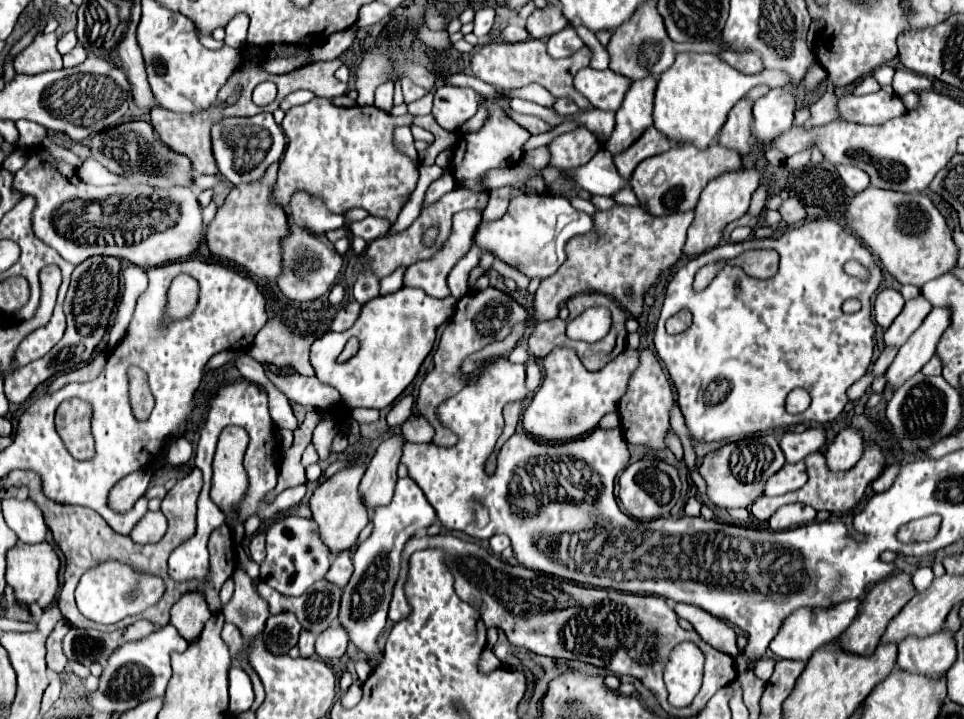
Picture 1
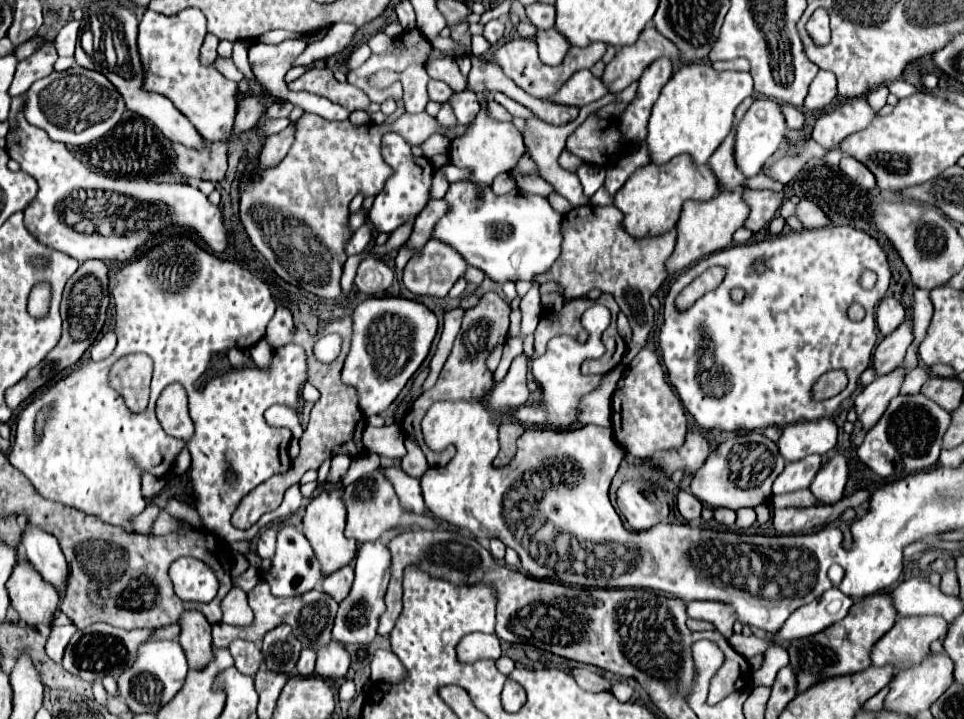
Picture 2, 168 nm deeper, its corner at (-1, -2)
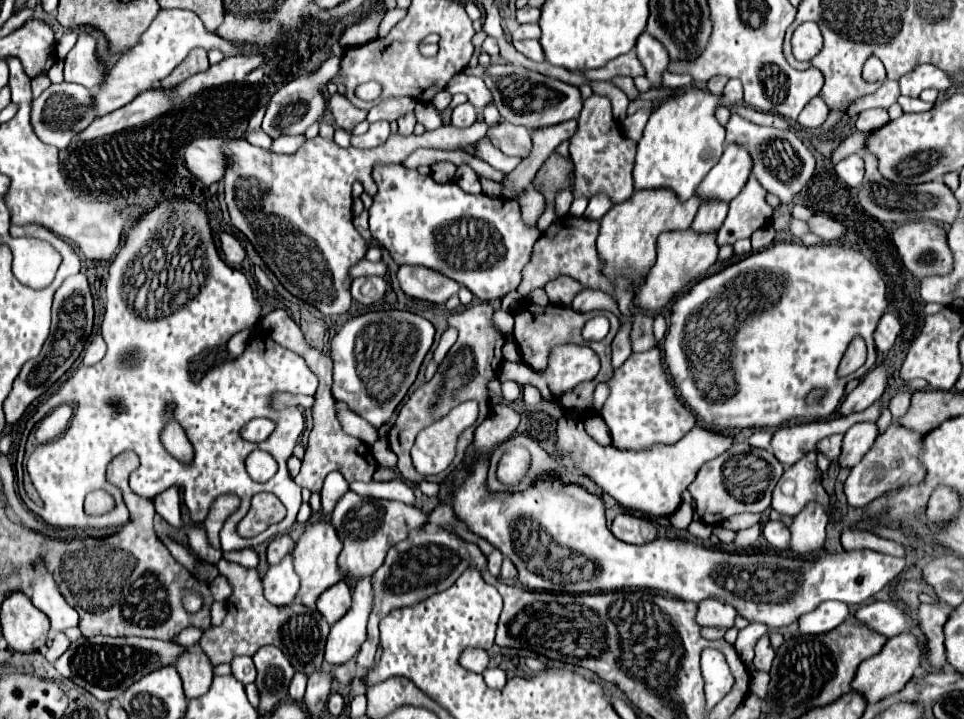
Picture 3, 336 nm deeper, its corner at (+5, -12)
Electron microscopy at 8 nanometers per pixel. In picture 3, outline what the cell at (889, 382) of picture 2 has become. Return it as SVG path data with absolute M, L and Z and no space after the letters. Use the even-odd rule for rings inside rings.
M857 422L851 426L843 438L843 450L839 456L839 464L851 468L859 458L871 448L871 442L875 442L879 430L875 422Z

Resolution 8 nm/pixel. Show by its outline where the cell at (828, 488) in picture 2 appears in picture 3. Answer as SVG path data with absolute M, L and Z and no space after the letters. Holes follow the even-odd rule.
M809 502L795 518L791 528L791 550L799 556L821 550L825 542L825 526L829 522L827 508L819 502Z

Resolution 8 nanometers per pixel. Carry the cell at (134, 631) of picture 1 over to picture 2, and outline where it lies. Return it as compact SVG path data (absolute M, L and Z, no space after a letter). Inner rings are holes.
M178 624L166 626L163 628L159 628L159 630L155 630L155 634L153 634L153 640L167 640L170 638L178 638L181 631L181 627ZM178 628L178 630L177 630ZM171 634L175 634L175 636L171 636Z

